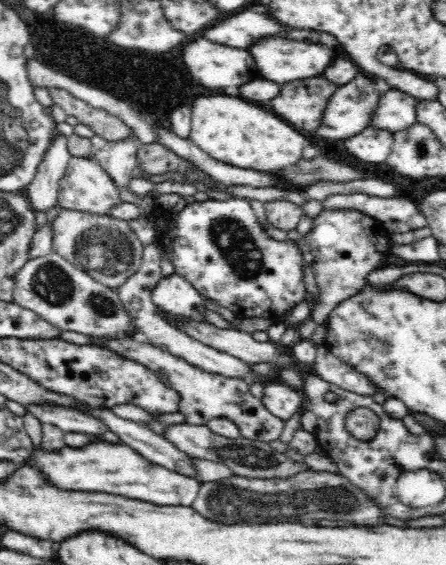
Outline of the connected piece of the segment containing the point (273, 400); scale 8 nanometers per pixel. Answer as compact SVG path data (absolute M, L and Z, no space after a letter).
M272 380L264 386L262 403L275 417L289 420L304 407L305 397L298 390L283 382Z

